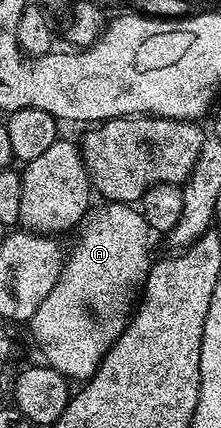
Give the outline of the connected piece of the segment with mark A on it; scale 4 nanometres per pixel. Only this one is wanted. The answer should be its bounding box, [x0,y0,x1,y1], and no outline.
[29,202,151,381]

